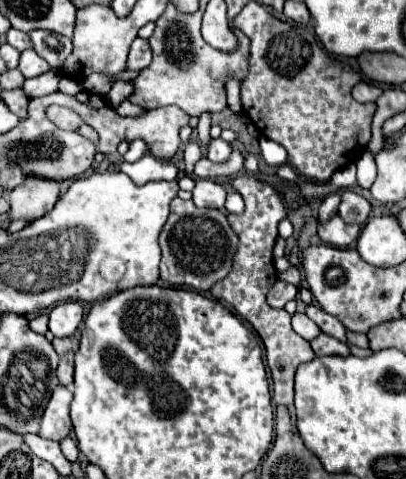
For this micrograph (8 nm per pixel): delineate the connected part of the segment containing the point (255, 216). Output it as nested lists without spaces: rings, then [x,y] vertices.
[[[237,176],[229,180],[231,186],[243,196],[245,212],[243,214],[229,214],[229,224],[239,234],[239,250],[233,260],[231,274],[217,282],[211,288],[211,294],[217,300],[225,300],[231,304],[241,318],[245,318],[261,336],[265,344],[265,356],[267,366],[271,370],[273,378],[273,400],[277,406],[291,408],[293,404],[293,376],[301,362],[309,362],[315,358],[315,352],[307,340],[303,340],[299,334],[291,328],[291,316],[283,308],[271,308],[267,304],[267,292],[271,290],[273,282],[277,280],[277,270],[273,266],[273,242],[277,238],[277,224],[285,218],[285,208],[277,192],[265,184],[259,182],[255,176]]]

